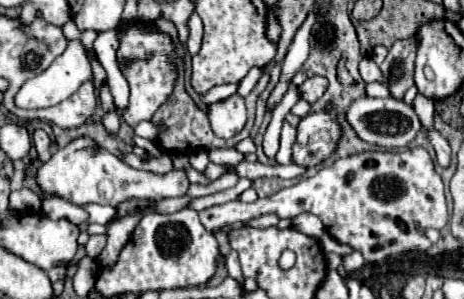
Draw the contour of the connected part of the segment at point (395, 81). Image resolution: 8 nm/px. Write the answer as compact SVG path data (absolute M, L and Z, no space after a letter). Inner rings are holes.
M409 37L403 41L395 41L385 57L381 71L385 75L385 85L391 91L391 97L403 99L403 93L413 85L415 73L415 57L417 57L417 39Z

